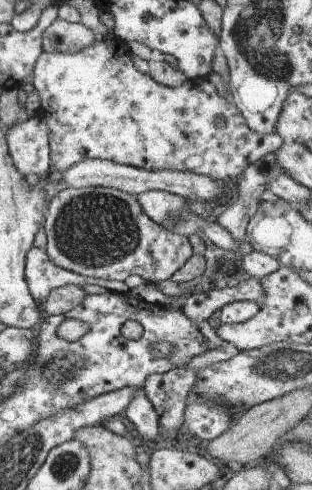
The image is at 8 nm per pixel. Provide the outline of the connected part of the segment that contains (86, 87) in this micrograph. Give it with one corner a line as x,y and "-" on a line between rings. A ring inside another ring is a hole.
116,37
98,39
77,53
42,51
32,74
32,85
40,98
36,117
49,127
54,170
65,171
82,160
98,158
151,171
191,171
217,181
230,181
238,180
249,165
277,152
285,142
276,132
259,135
251,131
236,105
225,101
207,78
187,80
179,87
156,83
149,74
137,71
127,43
-
219,116
225,119
223,129
215,125

